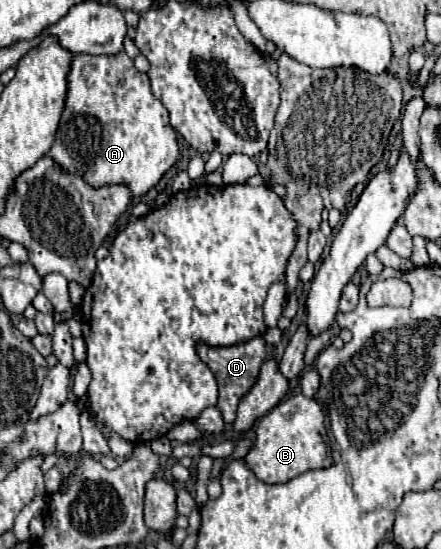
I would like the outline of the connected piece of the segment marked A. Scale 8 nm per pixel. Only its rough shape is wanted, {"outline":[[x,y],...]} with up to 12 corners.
{"outline":[[122,51],[76,55],[46,153],[134,197],[176,131]]}

